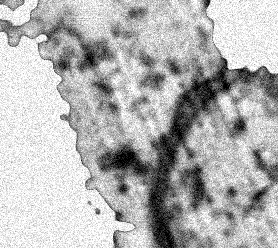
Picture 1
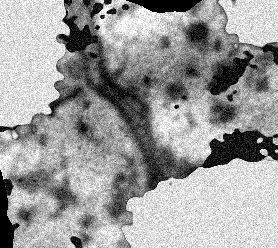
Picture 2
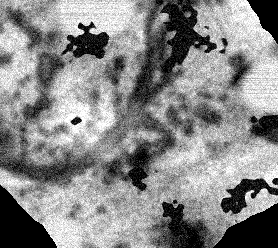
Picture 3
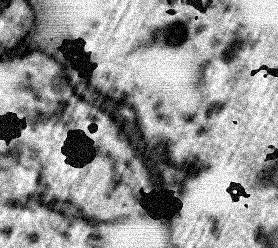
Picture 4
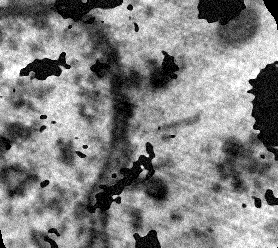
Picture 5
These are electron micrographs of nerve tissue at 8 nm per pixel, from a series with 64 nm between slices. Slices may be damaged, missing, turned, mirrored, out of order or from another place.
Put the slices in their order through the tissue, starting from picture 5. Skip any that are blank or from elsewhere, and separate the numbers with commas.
5, 1, 2, 4, 3

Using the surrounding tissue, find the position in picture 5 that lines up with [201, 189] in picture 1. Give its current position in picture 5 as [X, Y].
[75, 83]

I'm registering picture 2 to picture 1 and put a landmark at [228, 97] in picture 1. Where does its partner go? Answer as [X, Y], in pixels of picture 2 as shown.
[97, 104]

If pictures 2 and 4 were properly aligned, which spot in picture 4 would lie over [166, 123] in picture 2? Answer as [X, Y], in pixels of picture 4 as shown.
[156, 123]

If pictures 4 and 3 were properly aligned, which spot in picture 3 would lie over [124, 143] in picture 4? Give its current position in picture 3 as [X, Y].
[129, 88]

